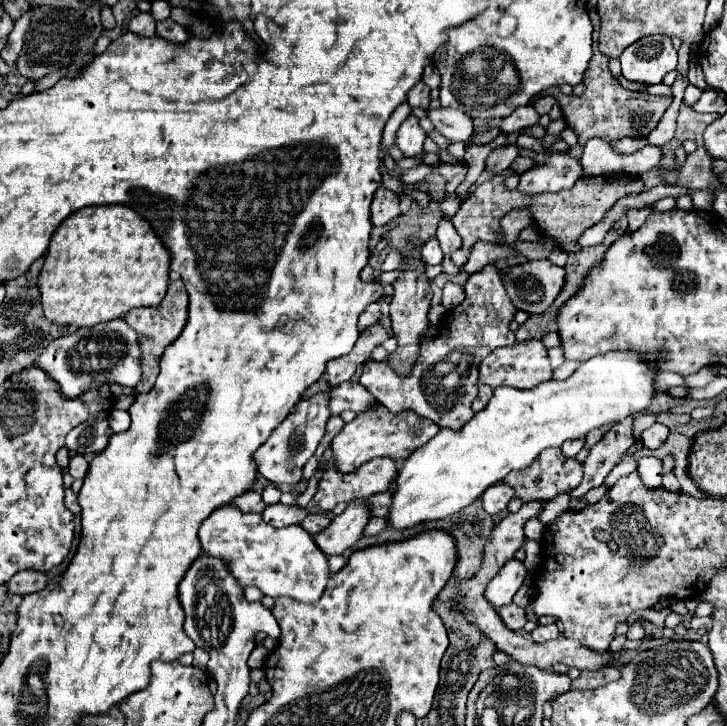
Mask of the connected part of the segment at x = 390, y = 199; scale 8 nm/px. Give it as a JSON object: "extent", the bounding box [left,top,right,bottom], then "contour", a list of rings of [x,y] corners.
{"extent":[372,186,400,226],"contour":[[[380,186],[372,200],[372,226],[384,226],[400,216],[400,198],[396,192]]]}

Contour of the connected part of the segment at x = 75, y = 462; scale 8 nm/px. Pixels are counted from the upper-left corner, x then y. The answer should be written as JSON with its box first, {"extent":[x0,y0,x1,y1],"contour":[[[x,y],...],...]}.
{"extent":[68,456,88,478],"contour":[[[74,456],[70,458],[70,468],[68,472],[72,474],[72,478],[84,478],[88,472],[88,462],[84,462],[84,456]]]}

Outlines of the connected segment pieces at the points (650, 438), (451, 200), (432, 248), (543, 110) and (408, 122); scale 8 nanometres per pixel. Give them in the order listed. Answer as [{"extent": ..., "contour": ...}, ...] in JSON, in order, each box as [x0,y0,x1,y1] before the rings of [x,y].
[{"extent":[642,424,670,450],"contour":[[[654,424],[654,426],[650,426],[648,430],[642,432],[642,444],[644,444],[646,448],[654,450],[654,448],[662,446],[662,442],[666,440],[668,434],[670,434],[670,430],[668,430],[664,424]]]},{"extent":[440,192,464,218],"contour":[[[456,192],[446,194],[444,200],[442,200],[442,204],[440,204],[440,212],[442,212],[442,216],[444,216],[444,218],[452,218],[452,216],[460,210],[460,204],[462,204],[462,202],[464,202],[464,200],[462,200]]]},{"extent":[420,238,444,264],"contour":[[[430,238],[426,244],[422,244],[420,254],[424,256],[424,262],[426,262],[426,264],[440,264],[442,258],[444,258],[444,254],[442,254],[436,238]]]},{"extent":[533,96,555,116],"contour":[[[545,96],[538,98],[533,106],[538,114],[541,116],[544,114],[549,114],[554,104],[555,99],[552,96]]]},{"extent":[396,116,426,158],"contour":[[[408,116],[396,134],[396,146],[402,150],[406,158],[414,158],[422,154],[424,140],[426,140],[426,132],[418,126],[418,118]]]}]

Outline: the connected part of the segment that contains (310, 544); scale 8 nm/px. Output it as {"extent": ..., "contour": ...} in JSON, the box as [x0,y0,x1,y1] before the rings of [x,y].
{"extent":[198,504,330,602],"contour":[[[226,504],[216,508],[216,512],[212,512],[212,516],[208,516],[202,522],[198,536],[204,552],[208,552],[210,556],[224,556],[230,562],[230,572],[236,576],[242,588],[256,586],[266,596],[272,596],[272,598],[290,596],[298,602],[316,602],[324,594],[326,582],[330,578],[330,570],[326,568],[326,556],[316,548],[314,538],[300,526],[288,526],[278,530],[268,526],[260,514],[252,514],[252,512],[244,514],[234,504]]]}

